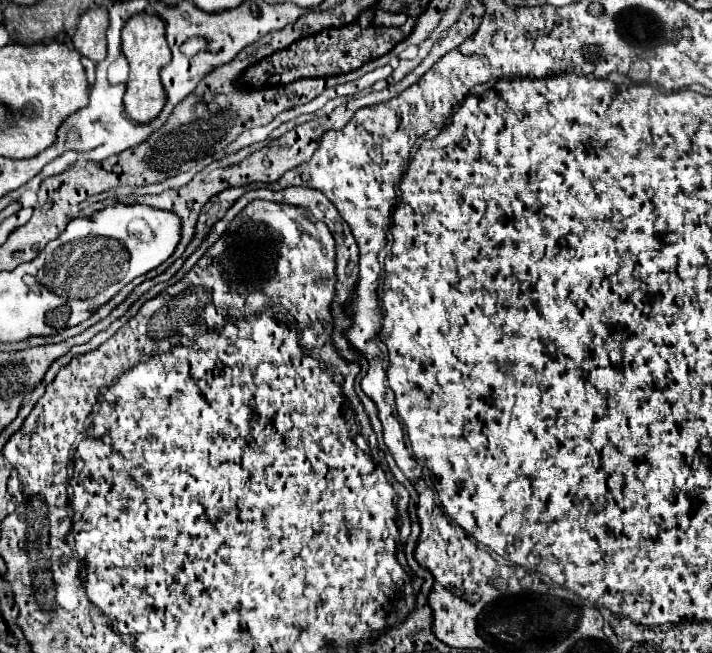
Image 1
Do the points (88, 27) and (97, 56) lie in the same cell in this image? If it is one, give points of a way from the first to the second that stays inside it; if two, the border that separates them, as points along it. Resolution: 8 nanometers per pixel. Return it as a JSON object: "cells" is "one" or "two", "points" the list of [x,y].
{"cells":"one","points":[[89,42]]}

